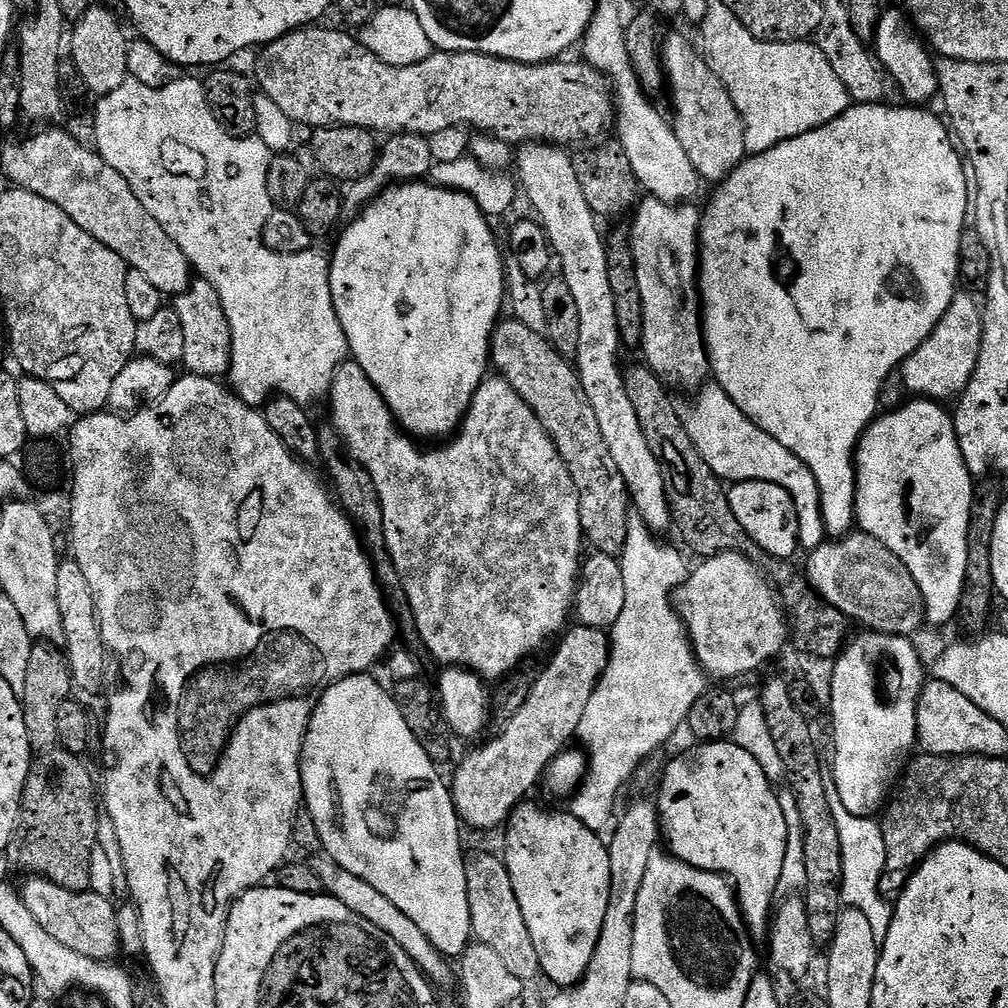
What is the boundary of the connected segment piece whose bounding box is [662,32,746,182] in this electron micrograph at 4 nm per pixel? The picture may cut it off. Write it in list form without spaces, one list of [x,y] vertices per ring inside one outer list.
[[[676,32],[663,37],[662,67],[667,87],[672,87],[672,108],[676,111],[674,127],[678,142],[682,142],[686,158],[690,158],[701,178],[719,182],[726,179],[745,159],[744,123],[730,94],[710,70],[707,59],[697,49],[696,52],[691,42]]]

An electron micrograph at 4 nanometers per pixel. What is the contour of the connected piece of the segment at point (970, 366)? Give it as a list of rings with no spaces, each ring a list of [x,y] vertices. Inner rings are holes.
[[[964,290],[957,291],[955,298],[950,302],[946,314],[942,314],[942,322],[906,358],[898,371],[904,379],[904,387],[909,393],[920,398],[927,398],[937,402],[948,402],[948,399],[959,397],[966,390],[970,378],[976,369],[980,343],[984,333],[984,317],[981,305],[976,305],[977,297]]]

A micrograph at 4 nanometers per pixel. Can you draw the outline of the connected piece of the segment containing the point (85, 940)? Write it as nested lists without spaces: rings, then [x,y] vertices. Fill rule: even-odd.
[[[47,882],[41,885],[41,904],[36,904],[34,911],[47,933],[75,953],[84,954],[86,958],[94,960],[111,961],[116,956],[115,952],[121,951],[118,908],[109,897],[100,896],[91,890],[71,892]]]

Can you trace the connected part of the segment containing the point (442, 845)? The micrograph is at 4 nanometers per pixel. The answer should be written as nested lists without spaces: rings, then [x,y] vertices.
[[[361,674],[358,676],[347,676],[336,684],[331,684],[324,692],[320,704],[314,710],[312,721],[308,727],[308,733],[304,739],[304,749],[300,755],[300,777],[304,787],[303,807],[308,807],[308,812],[312,815],[312,824],[316,827],[316,832],[320,835],[320,844],[325,848],[327,859],[334,861],[342,870],[350,870],[350,874],[358,874],[362,882],[370,882],[374,890],[378,890],[406,918],[411,918],[418,925],[418,930],[430,938],[432,945],[445,956],[445,958],[459,958],[464,955],[468,945],[473,943],[472,919],[470,918],[470,898],[466,890],[466,851],[460,845],[460,828],[462,821],[456,812],[456,807],[452,801],[451,787],[440,777],[441,769],[422,750],[418,738],[410,734],[410,726],[406,726],[406,718],[402,718],[402,710],[398,710],[396,697],[391,691],[388,692],[372,677],[372,674]]]

